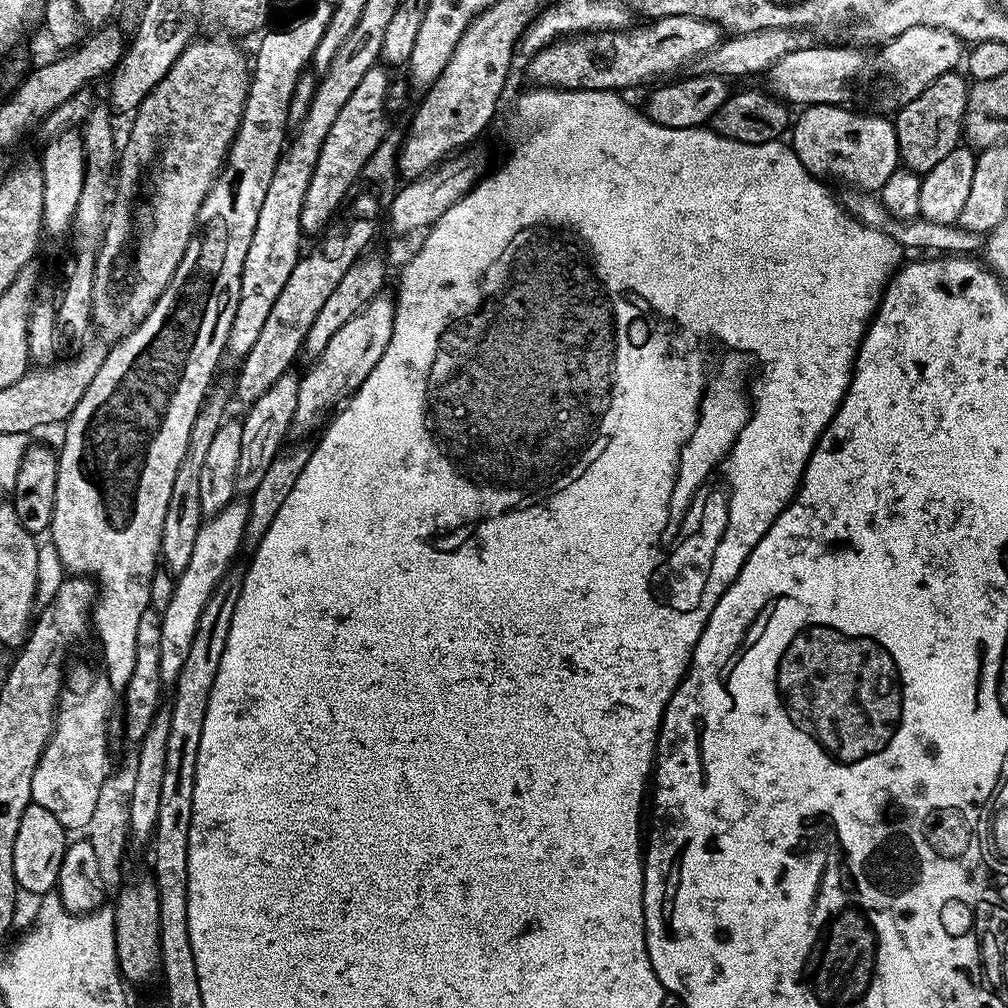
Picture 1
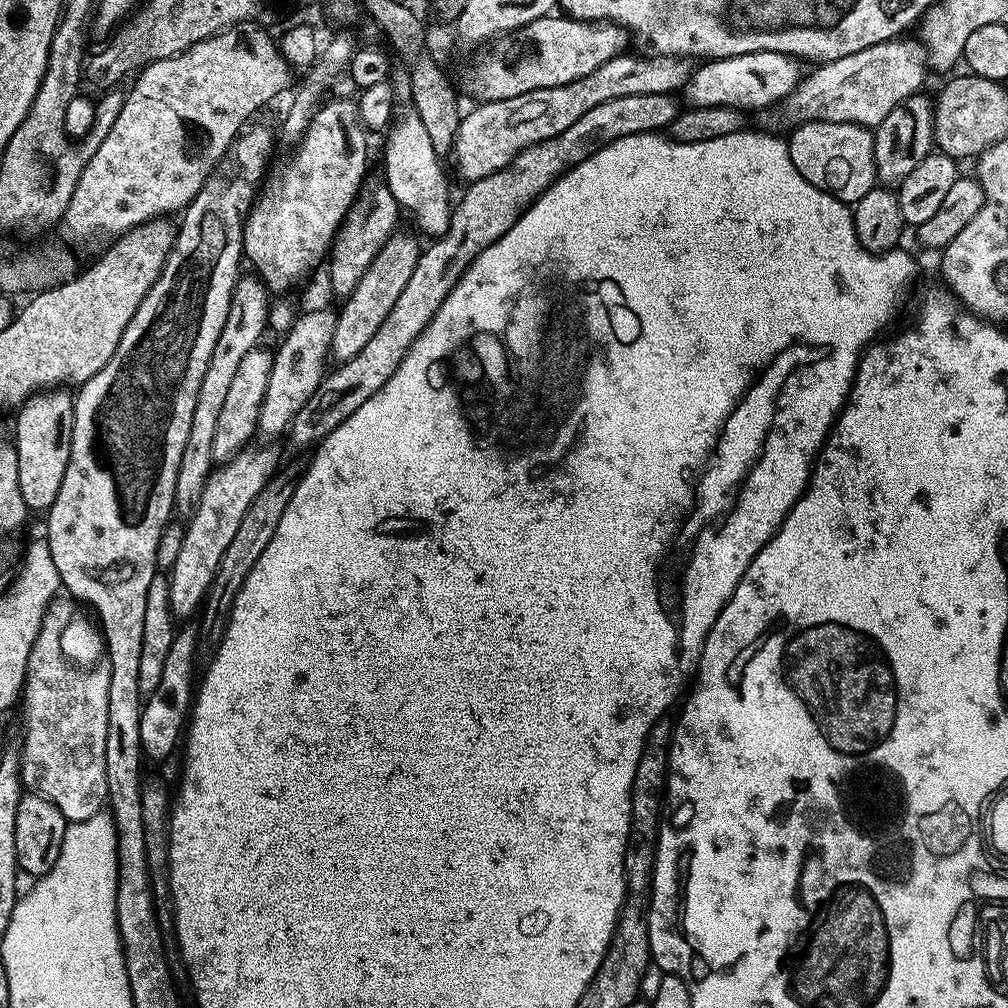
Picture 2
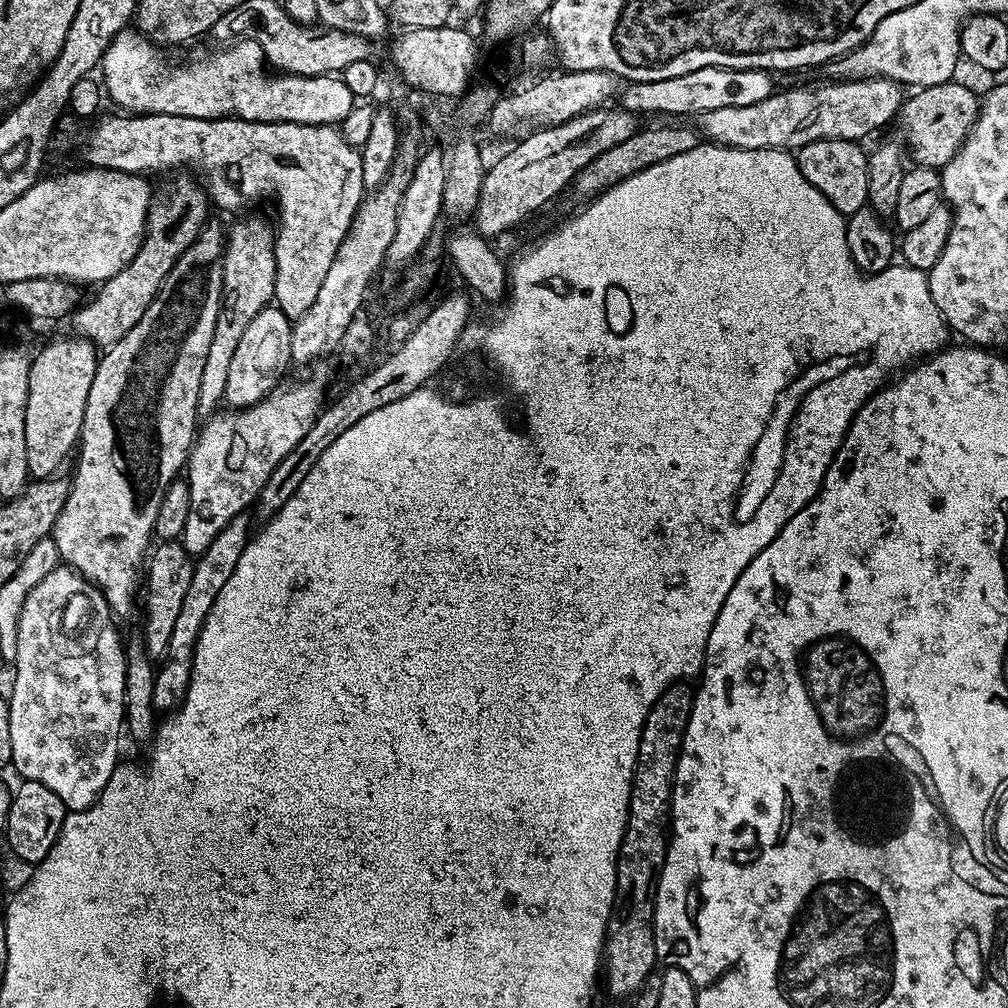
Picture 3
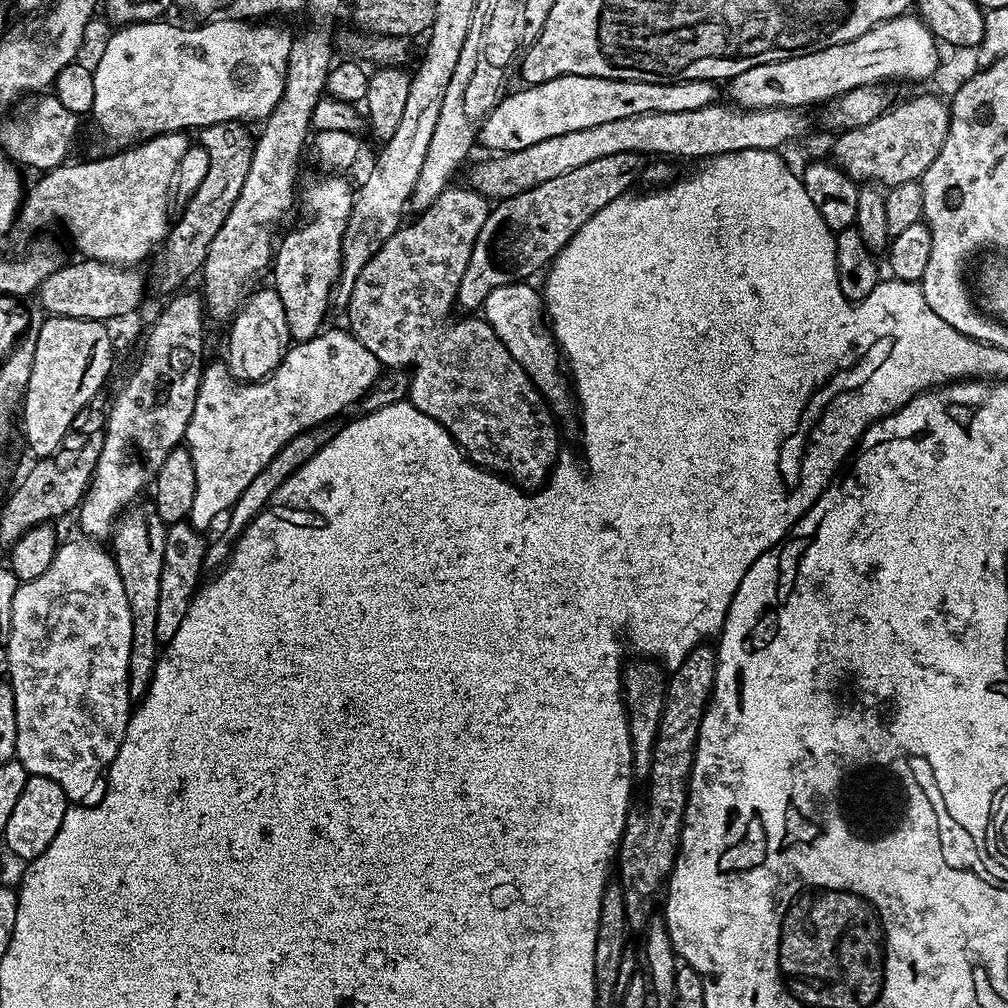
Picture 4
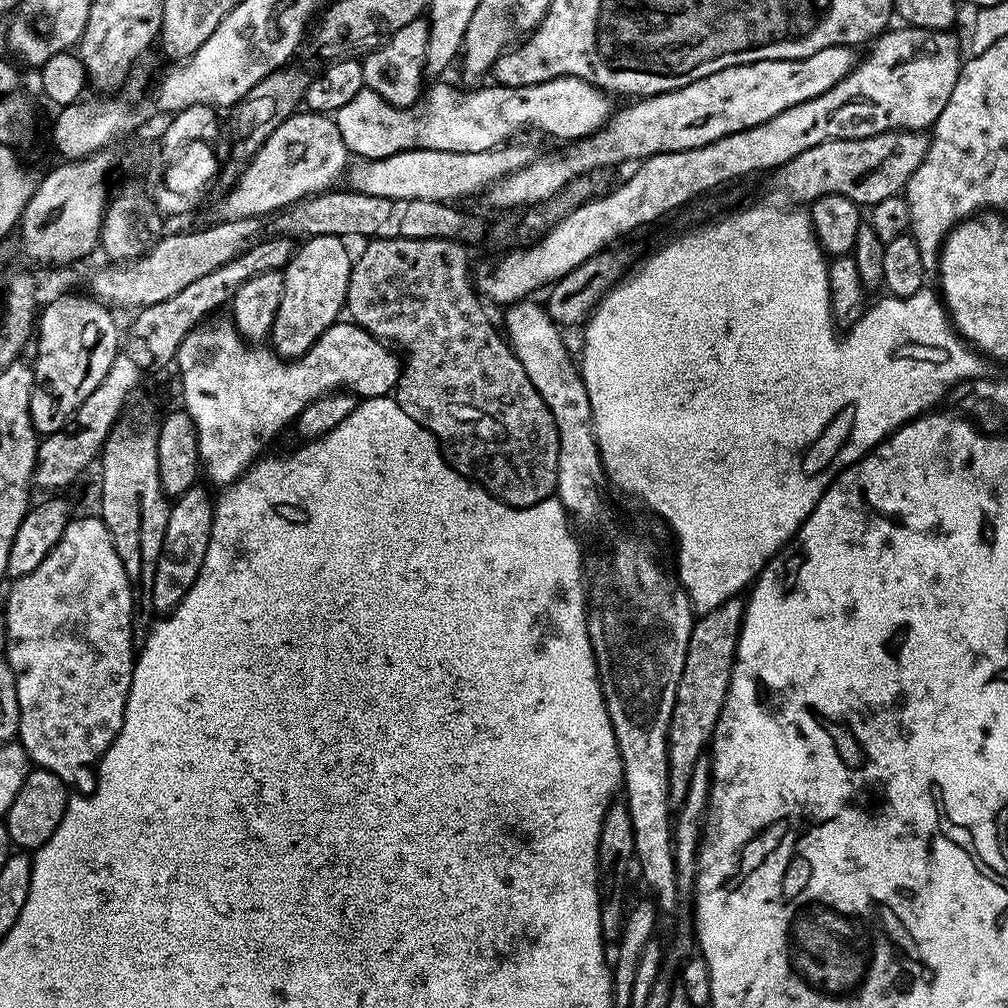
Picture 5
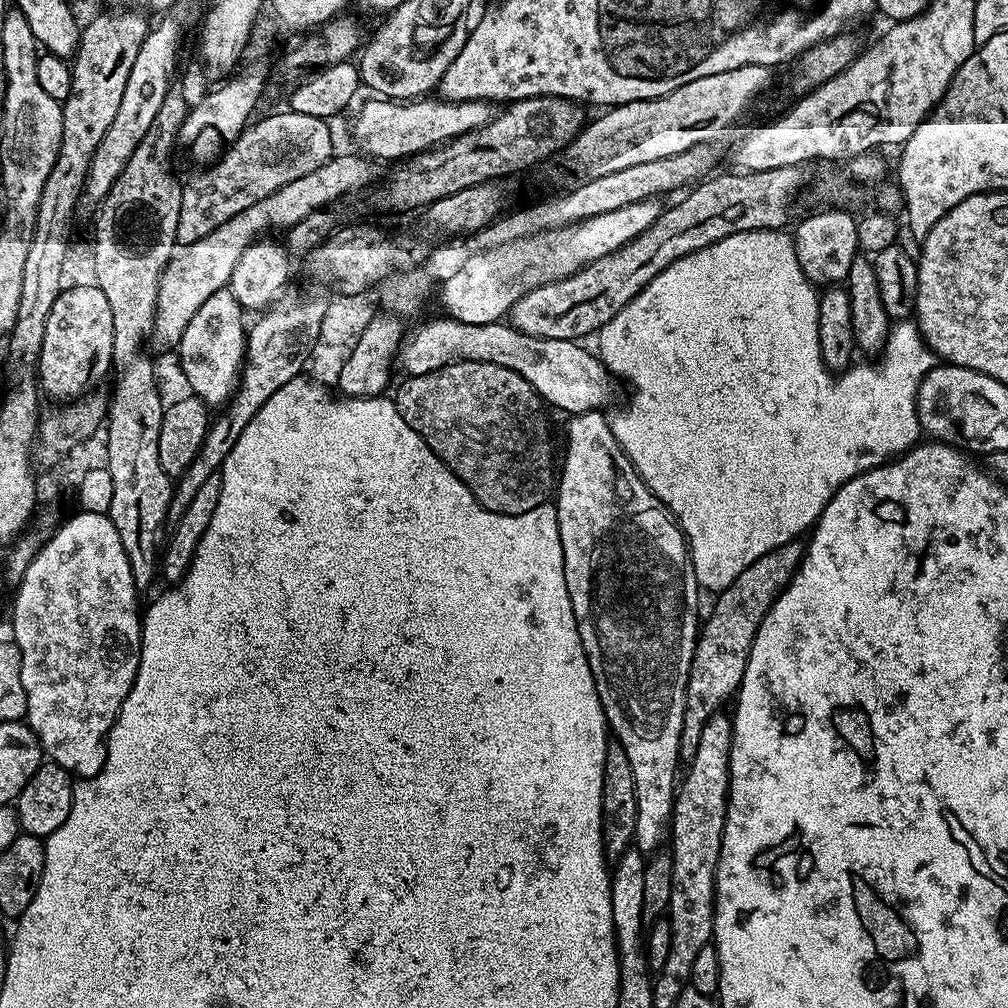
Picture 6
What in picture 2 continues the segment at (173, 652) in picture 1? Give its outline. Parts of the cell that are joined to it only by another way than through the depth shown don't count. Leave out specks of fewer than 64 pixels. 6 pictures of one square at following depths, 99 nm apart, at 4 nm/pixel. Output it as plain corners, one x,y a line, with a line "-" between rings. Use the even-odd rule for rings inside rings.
249,446
227,464
219,465
209,476
202,490
202,502
198,502
198,510
186,522
182,548
168,576
173,617
192,618
197,615
218,570
218,562
222,562
222,554
226,554
226,546
230,546
246,510
250,510
250,502
258,498
258,490
262,490
262,486
266,486
266,482
277,472
274,449

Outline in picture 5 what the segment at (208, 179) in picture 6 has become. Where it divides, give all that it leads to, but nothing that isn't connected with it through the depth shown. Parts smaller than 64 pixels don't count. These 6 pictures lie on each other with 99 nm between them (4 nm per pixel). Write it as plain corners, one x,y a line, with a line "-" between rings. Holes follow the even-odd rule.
309,110
297,111
284,119
256,151
255,158
215,206
213,217
217,221
232,221
277,213
299,200
331,189
349,162
348,147
333,117

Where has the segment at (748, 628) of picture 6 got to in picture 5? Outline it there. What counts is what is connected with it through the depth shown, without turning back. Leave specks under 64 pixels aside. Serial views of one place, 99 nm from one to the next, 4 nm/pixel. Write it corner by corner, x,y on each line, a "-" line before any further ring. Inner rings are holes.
743,599
727,600
722,606
703,613
692,625
686,662
676,683
676,701
668,727
668,800
673,806
683,804
690,790
690,778
694,778
694,766
705,755
726,702
736,643
744,621
744,606

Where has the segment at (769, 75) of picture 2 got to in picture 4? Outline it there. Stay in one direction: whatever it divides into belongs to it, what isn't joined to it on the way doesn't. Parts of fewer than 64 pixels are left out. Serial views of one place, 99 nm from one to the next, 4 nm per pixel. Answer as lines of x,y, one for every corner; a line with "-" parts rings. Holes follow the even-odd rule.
559,76
550,82
542,82
521,87
521,92
505,95
503,100
490,110
490,114
480,124
478,137
481,145
489,148
489,153
503,154
526,150
534,142
546,142
546,138
558,138
570,134
570,130
586,130
590,126
602,126
602,122
615,122
618,118
634,118
638,114
678,114
682,110
698,110
717,99
717,85
710,80
675,80
672,84
662,82
642,82
641,80
615,80
597,76

